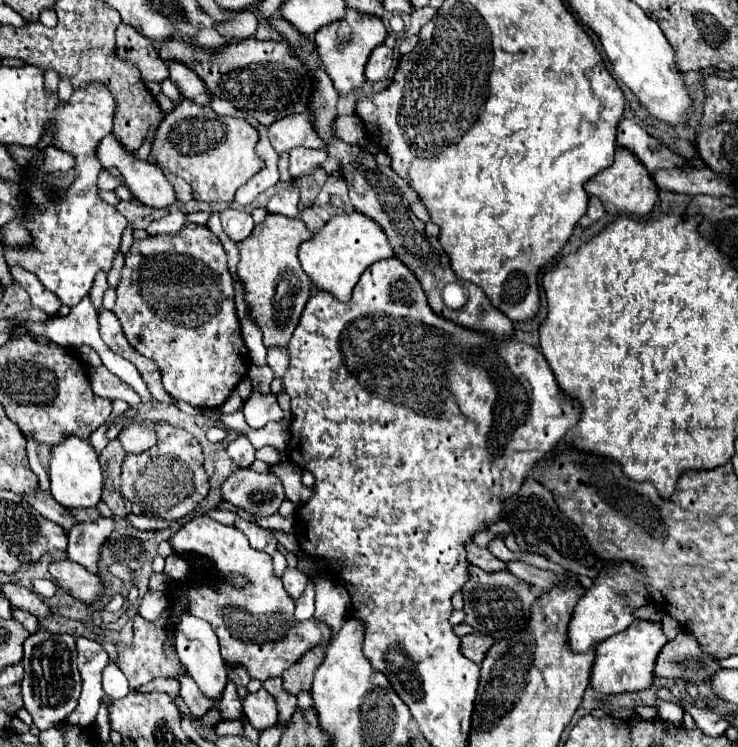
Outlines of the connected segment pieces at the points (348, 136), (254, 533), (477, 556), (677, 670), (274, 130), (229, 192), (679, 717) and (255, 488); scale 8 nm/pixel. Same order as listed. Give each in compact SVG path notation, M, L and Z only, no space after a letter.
M347 115L347 117L339 117L333 125L337 137L341 137L345 143L359 143L361 139L367 137L363 123L359 121L357 115Z
M241 519L235 521L235 527L241 529L241 533L249 539L249 543L253 545L253 549L269 553L269 555L273 555L277 551L277 541L273 539L273 535L267 529L257 527L257 525L249 523L249 521L241 521Z
M467 541L465 549L467 549L469 563L479 567L479 569L483 569L483 571L487 571L487 573L497 573L497 571L505 571L507 569L507 563L499 561L497 557L493 557L489 553L489 549L483 549L483 547L475 545L473 541Z
M681 631L657 655L653 675L697 685L701 681L709 683L713 679L713 673L719 669L719 659L709 657L689 631Z
M297 113L283 117L283 121L277 121L269 127L269 139L277 153L287 153L293 147L305 147L305 149L323 149L325 143L317 137L309 113Z
M183 99L157 127L151 155L157 167L185 179L193 187L195 199L231 203L235 191L263 167L261 159L255 155L255 143L257 131L247 121L217 117L213 109Z
M657 701L657 713L663 721L671 721L671 723L681 723L683 721L683 709L675 703Z
M237 469L221 483L221 497L237 509L261 513L257 517L269 517L277 513L285 493L275 475L257 473L253 469Z

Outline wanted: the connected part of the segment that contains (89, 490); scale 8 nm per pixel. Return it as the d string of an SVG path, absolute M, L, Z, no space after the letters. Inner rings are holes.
M67 437L63 443L55 445L51 449L49 479L51 479L53 499L57 503L61 503L63 507L67 507L67 509L97 507L97 503L101 501L103 473L101 473L99 461L97 461L97 453L89 445L89 441L83 441L79 437Z

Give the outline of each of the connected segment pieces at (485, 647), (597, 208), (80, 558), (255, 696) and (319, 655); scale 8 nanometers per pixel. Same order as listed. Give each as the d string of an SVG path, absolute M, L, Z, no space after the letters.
M473 633L473 635L465 635L461 637L461 651L467 659L481 663L485 659L485 653L493 647L493 637L483 635L483 633Z
M591 197L591 199L589 199L589 209L587 209L587 213L581 217L579 225L581 225L581 227L589 227L589 225L595 223L597 219L601 219L603 213L605 213L603 203L601 203L597 197Z
M99 517L93 523L75 525L69 531L69 545L67 545L69 559L81 563L91 573L97 573L103 543L113 531L115 531L115 521L105 517Z
M261 687L257 693L249 693L243 701L243 711L251 727L263 731L279 721L275 699Z
M315 645L313 649L309 649L309 653L305 653L301 657L301 661L297 661L297 665L291 665L281 675L283 687L291 695L299 695L301 691L309 691L311 681L313 681L313 673L317 671L317 665L321 665L323 659L325 659L325 647L323 645Z

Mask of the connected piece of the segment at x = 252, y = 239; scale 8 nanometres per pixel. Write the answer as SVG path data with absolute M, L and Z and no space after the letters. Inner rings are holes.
M267 215L267 219L255 225L253 233L237 243L239 247L239 279L245 287L245 299L249 303L249 317L263 333L263 343L271 347L287 347L289 339L299 323L301 311L311 295L311 279L303 273L303 267L297 259L299 245L311 239L313 233L305 227L301 219L289 219L283 215Z

